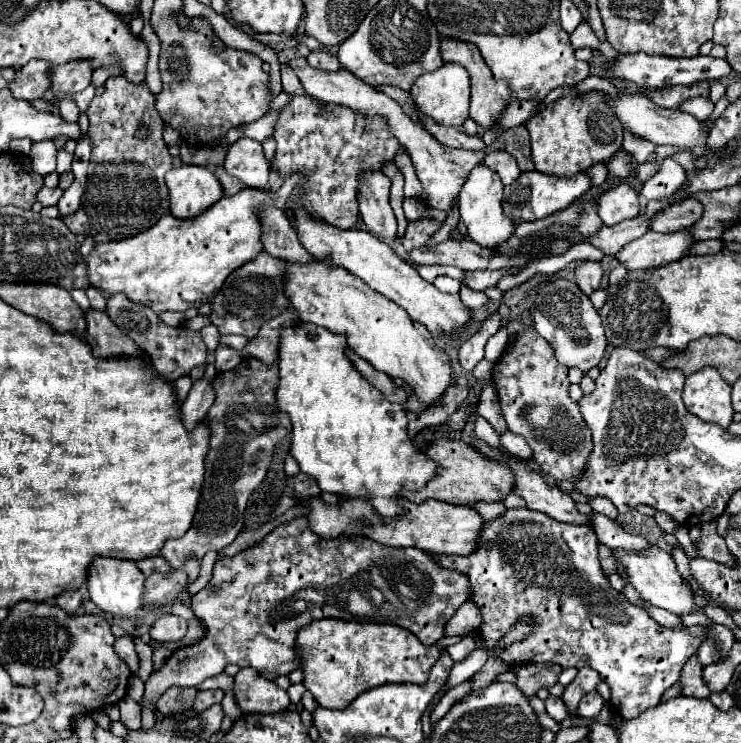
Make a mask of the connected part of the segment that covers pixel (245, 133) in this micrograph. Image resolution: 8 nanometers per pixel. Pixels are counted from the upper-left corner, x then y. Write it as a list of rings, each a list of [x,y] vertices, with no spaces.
[[[270,110],[270,112],[266,112],[266,114],[264,114],[260,120],[256,120],[256,122],[250,122],[250,124],[242,124],[242,126],[232,128],[232,130],[222,138],[222,142],[234,144],[234,142],[240,140],[240,138],[254,138],[254,140],[258,140],[258,142],[264,142],[264,140],[270,138],[272,132],[274,132],[274,124],[276,124],[276,120],[278,120],[278,112],[280,112],[280,110]]]

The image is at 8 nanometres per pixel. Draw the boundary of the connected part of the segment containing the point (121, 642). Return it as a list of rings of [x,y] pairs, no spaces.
[[[130,636],[118,638],[116,644],[114,644],[114,650],[116,650],[116,654],[118,654],[122,660],[126,660],[126,666],[130,668],[130,672],[136,674],[138,668],[140,668],[140,664],[138,664],[138,654],[136,654],[136,650],[134,650],[132,638],[130,638]]]

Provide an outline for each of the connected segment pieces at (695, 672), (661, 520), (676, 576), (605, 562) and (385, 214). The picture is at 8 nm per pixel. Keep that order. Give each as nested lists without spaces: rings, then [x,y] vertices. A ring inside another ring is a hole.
[[[692,656],[684,668],[682,668],[682,676],[680,676],[680,682],[682,682],[682,694],[684,696],[692,696],[692,698],[700,698],[700,700],[706,700],[710,698],[710,690],[708,686],[704,684],[702,680],[702,664],[698,664],[698,658]]]
[[[656,512],[656,522],[658,522],[658,526],[660,526],[660,530],[664,532],[664,534],[676,534],[676,530],[678,530],[678,524],[674,524],[674,520],[670,520],[664,512]]]
[[[650,546],[648,550],[642,550],[642,552],[616,550],[616,556],[626,566],[628,574],[630,574],[630,582],[634,584],[634,588],[642,594],[642,598],[646,602],[650,602],[658,608],[664,608],[672,614],[678,614],[678,616],[704,612],[704,608],[694,602],[694,590],[684,582],[684,578],[680,576],[680,572],[676,568],[676,562],[674,562],[672,554],[668,554],[666,550],[662,550],[658,546]]]
[[[598,546],[598,550],[600,550],[600,564],[602,564],[602,570],[604,570],[604,574],[606,576],[610,576],[614,570],[616,570],[616,564],[614,564],[614,558],[610,556],[610,550],[606,548],[606,546]]]
[[[362,172],[358,176],[358,206],[366,228],[382,238],[396,238],[396,218],[388,202],[390,178],[382,172]]]

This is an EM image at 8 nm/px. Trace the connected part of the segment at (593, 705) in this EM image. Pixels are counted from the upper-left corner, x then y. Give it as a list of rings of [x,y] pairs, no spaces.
[[[590,692],[590,694],[586,694],[580,700],[580,704],[576,708],[576,716],[580,716],[580,718],[594,718],[602,710],[602,706],[604,706],[602,696],[598,692]]]

